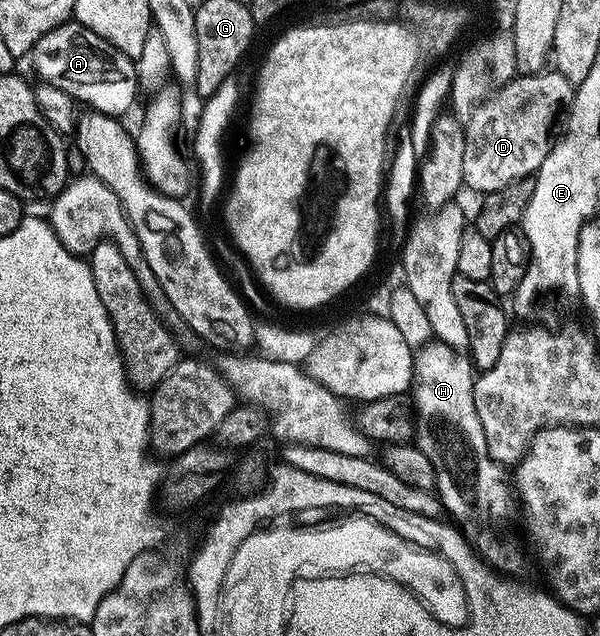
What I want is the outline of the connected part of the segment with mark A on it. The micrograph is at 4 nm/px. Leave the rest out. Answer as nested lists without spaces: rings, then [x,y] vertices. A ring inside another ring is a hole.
[[[71,19],[66,24],[56,27],[52,31],[48,31],[48,35],[41,37],[34,44],[32,60],[34,60],[34,69],[39,73],[41,80],[48,85],[54,85],[57,89],[63,89],[69,93],[75,102],[83,101],[86,107],[97,111],[100,108],[100,83],[102,83],[102,73],[110,73],[110,77],[118,77],[118,85],[138,85],[136,79],[136,71],[134,65],[128,65],[128,55],[123,53],[118,57],[112,57],[110,61],[106,61],[108,57],[108,49],[112,48],[112,43],[108,43],[104,39],[100,39],[100,35],[88,33],[83,25]]]

